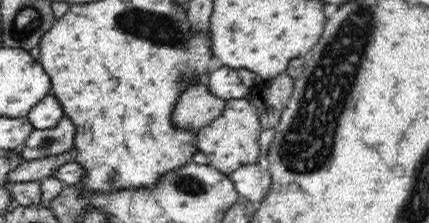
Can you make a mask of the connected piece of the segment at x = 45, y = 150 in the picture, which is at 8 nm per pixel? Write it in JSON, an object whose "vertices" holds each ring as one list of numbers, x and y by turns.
{"vertices":[[65,114,53,129,34,129,19,151,20,158,26,161,41,159,74,149,75,128,76,125]]}

